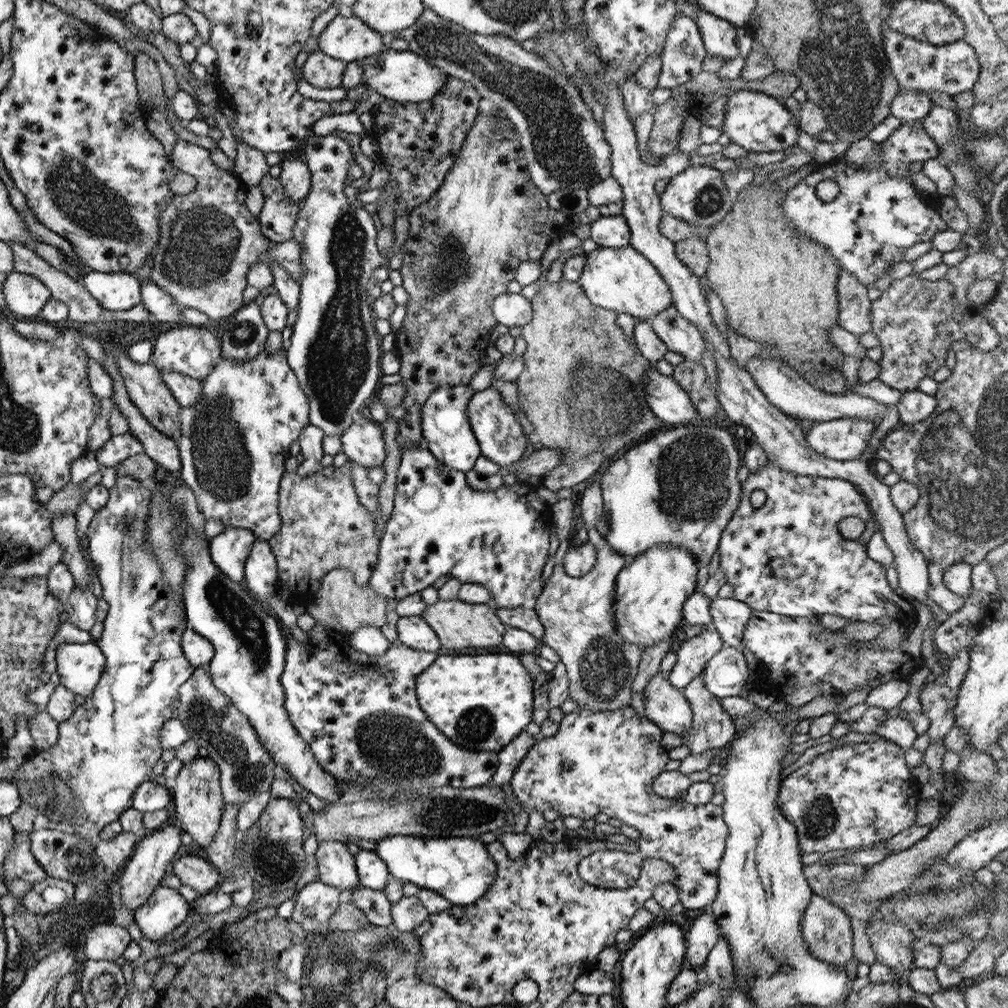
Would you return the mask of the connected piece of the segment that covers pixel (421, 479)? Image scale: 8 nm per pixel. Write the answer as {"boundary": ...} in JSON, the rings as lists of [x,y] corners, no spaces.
{"boundary":[[[409,445],[409,447],[405,447],[405,449],[401,451],[400,463],[396,474],[397,481],[395,482],[393,508],[389,519],[386,521],[383,536],[379,539],[377,564],[368,580],[369,588],[371,588],[375,594],[383,596],[384,599],[391,598],[391,600],[395,600],[395,598],[397,598],[398,601],[404,596],[419,593],[423,588],[431,587],[431,584],[433,584],[439,576],[446,576],[446,578],[461,581],[461,584],[477,583],[487,587],[487,591],[491,593],[491,600],[489,600],[489,602],[493,608],[526,606],[529,600],[536,600],[538,595],[541,594],[541,590],[543,590],[540,578],[543,565],[548,557],[547,547],[549,546],[551,520],[547,506],[536,501],[533,496],[533,490],[528,484],[514,483],[511,486],[503,485],[497,490],[473,490],[467,485],[465,474],[442,465],[426,448],[419,445]]]}

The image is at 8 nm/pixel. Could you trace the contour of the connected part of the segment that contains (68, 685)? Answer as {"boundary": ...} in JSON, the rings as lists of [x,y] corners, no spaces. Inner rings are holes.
{"boundary":[[[95,640],[61,643],[53,654],[60,686],[72,691],[73,695],[90,696],[104,669],[104,656]]]}

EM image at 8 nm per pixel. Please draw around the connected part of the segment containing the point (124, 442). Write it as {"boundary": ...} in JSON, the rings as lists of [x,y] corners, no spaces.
{"boundary":[[[127,432],[111,435],[100,448],[94,451],[94,458],[97,464],[115,467],[121,460],[139,453],[143,453],[143,445]]]}

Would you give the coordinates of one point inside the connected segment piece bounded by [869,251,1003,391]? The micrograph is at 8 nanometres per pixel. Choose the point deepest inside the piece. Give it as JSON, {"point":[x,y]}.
{"point":[916,321]}

